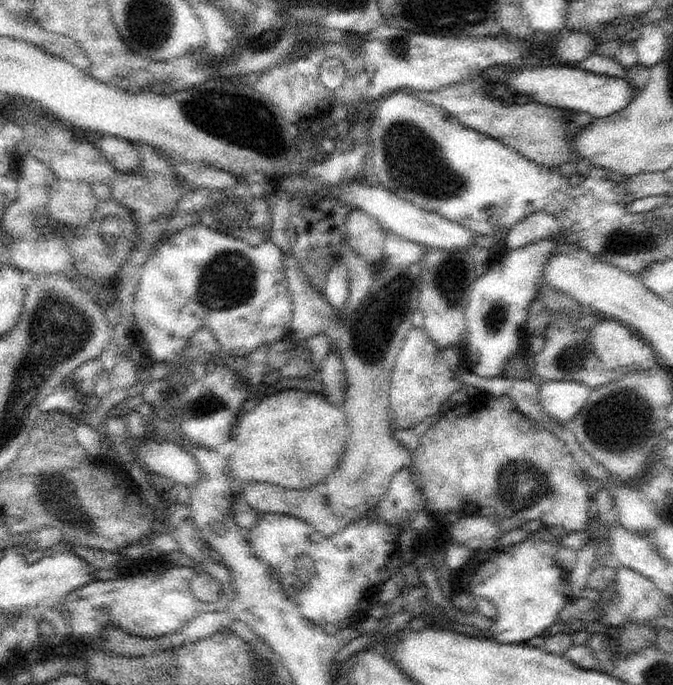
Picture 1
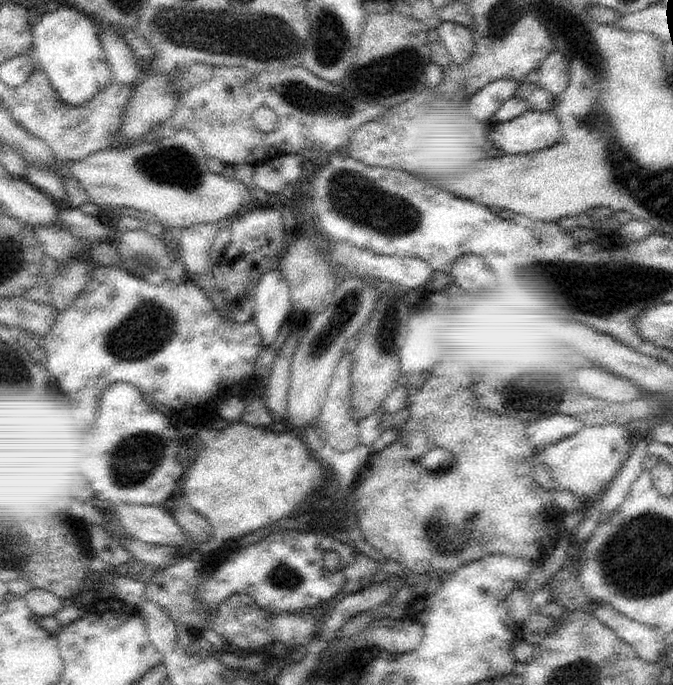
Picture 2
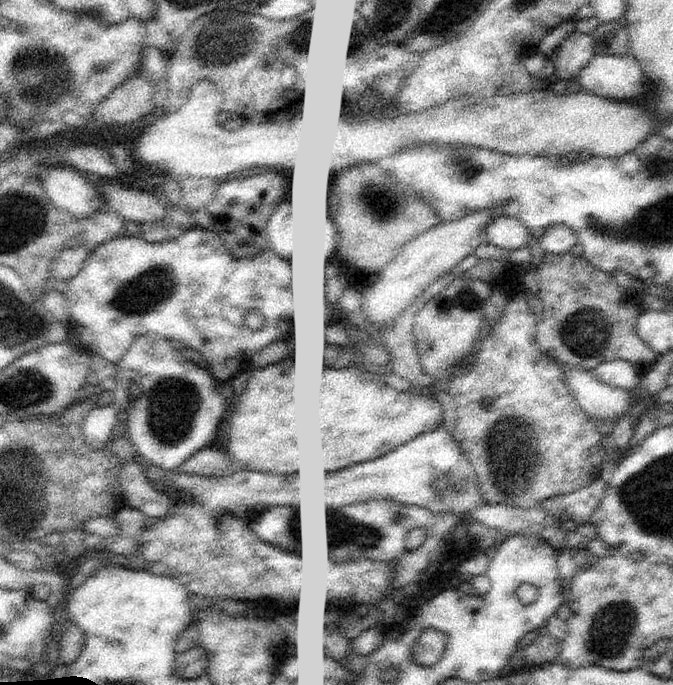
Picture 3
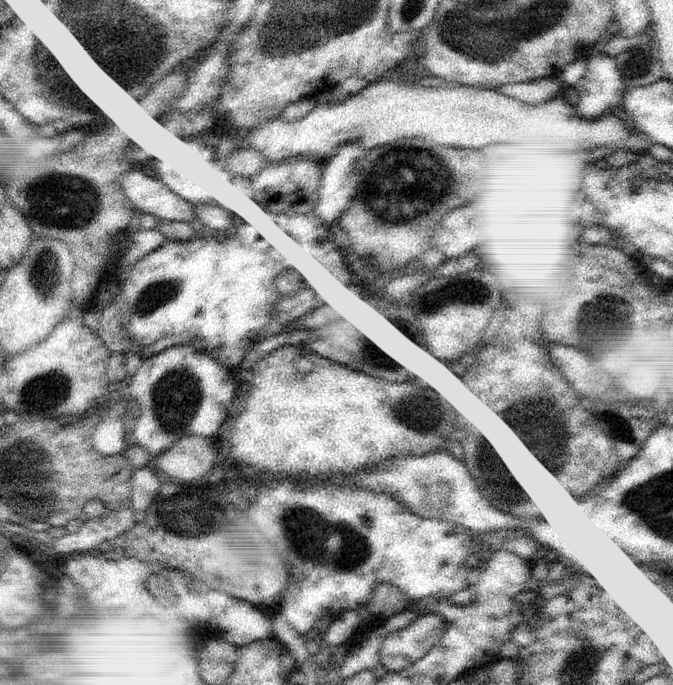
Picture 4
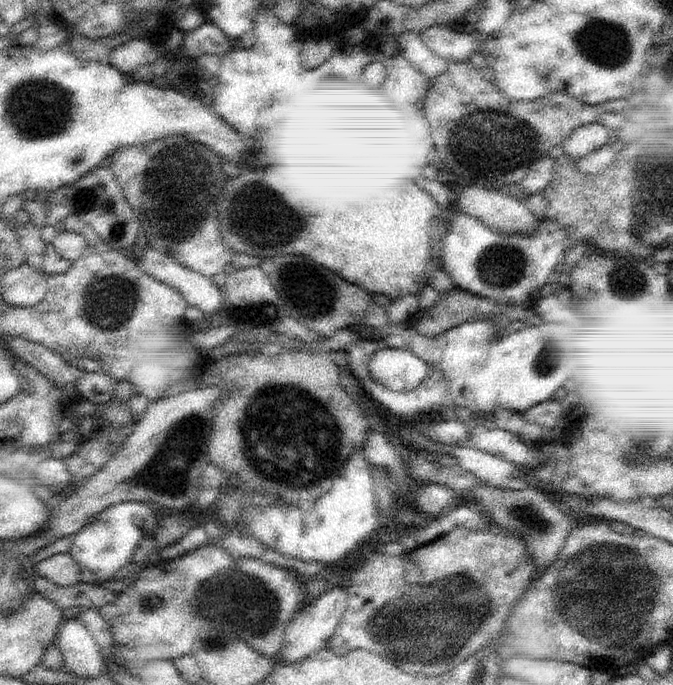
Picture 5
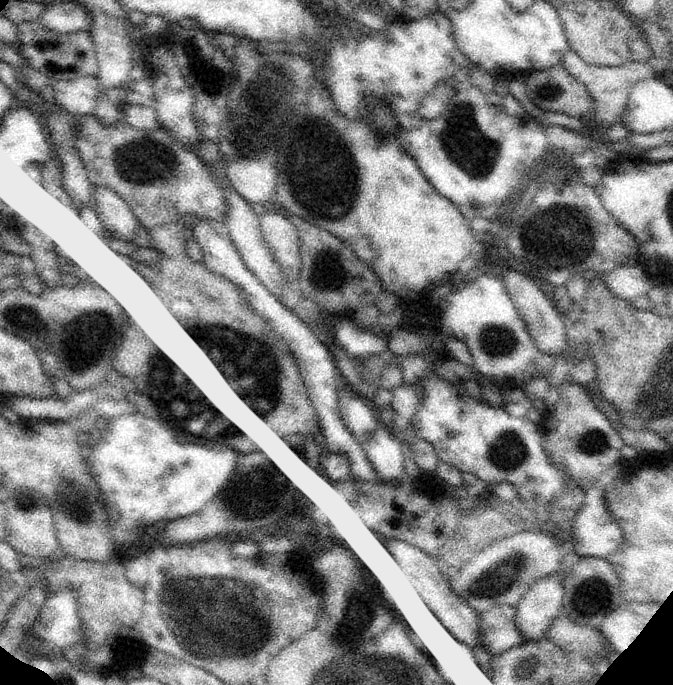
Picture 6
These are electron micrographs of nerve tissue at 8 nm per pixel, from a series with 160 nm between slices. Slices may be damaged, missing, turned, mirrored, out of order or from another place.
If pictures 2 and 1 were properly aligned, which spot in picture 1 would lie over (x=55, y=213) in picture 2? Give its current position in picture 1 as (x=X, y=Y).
(x=122, y=166)

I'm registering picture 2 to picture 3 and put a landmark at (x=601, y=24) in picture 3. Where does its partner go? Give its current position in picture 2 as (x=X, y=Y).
(x=531, y=95)

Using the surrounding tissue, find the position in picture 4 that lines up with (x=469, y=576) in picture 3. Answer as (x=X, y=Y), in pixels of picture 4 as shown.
(x=451, y=580)

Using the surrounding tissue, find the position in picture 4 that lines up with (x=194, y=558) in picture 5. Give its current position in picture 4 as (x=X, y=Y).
(x=512, y=80)

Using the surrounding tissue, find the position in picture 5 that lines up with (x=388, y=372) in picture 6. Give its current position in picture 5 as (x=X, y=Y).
(x=426, y=359)

